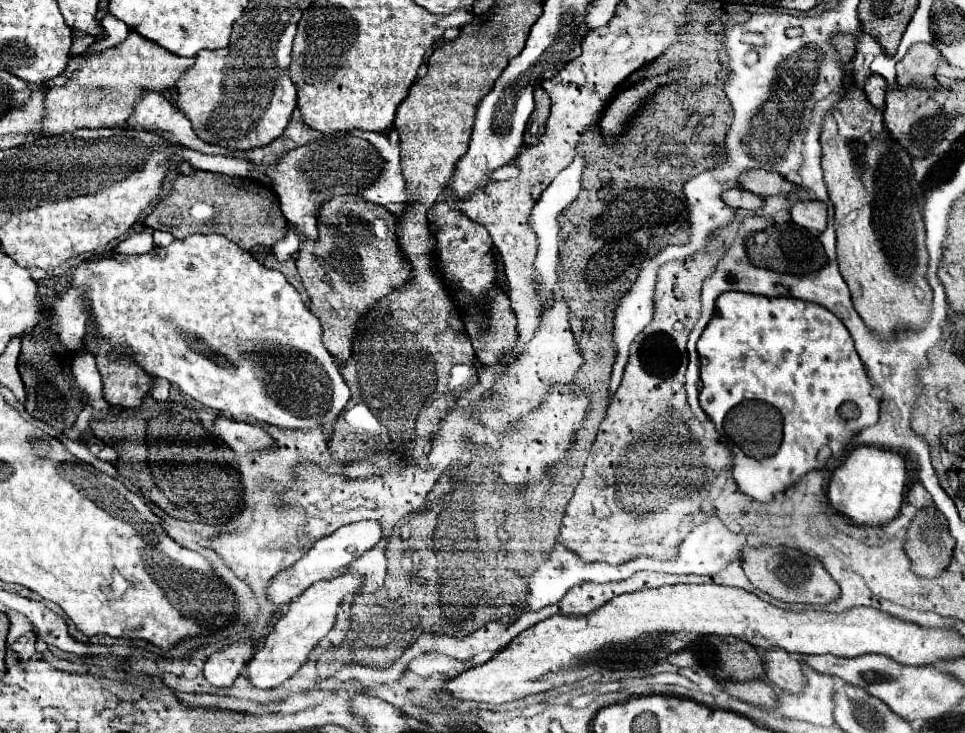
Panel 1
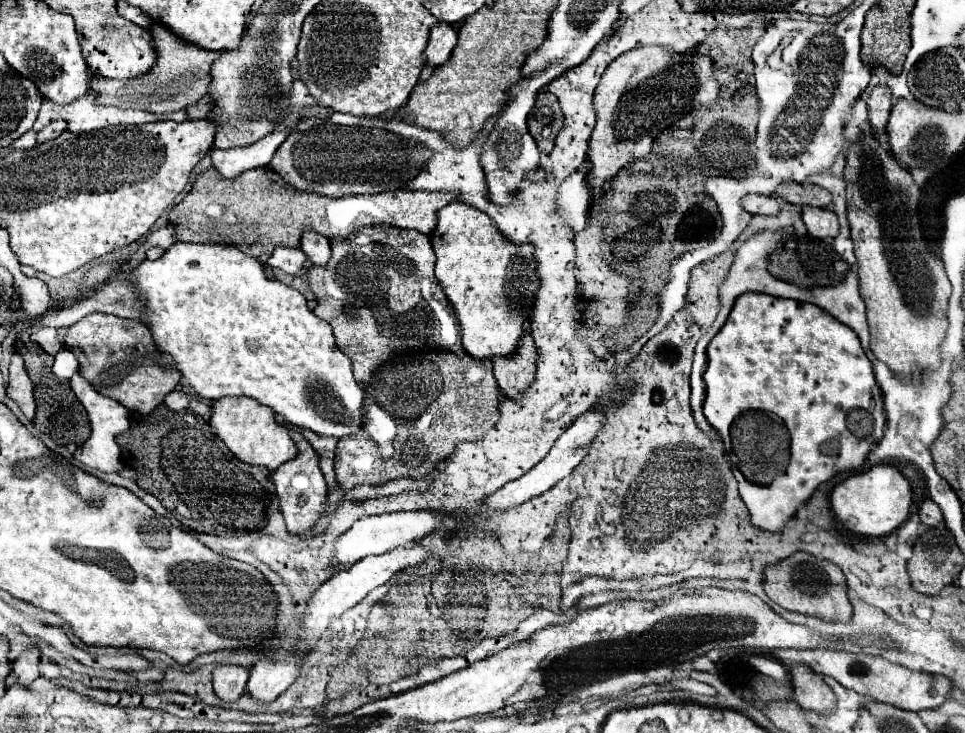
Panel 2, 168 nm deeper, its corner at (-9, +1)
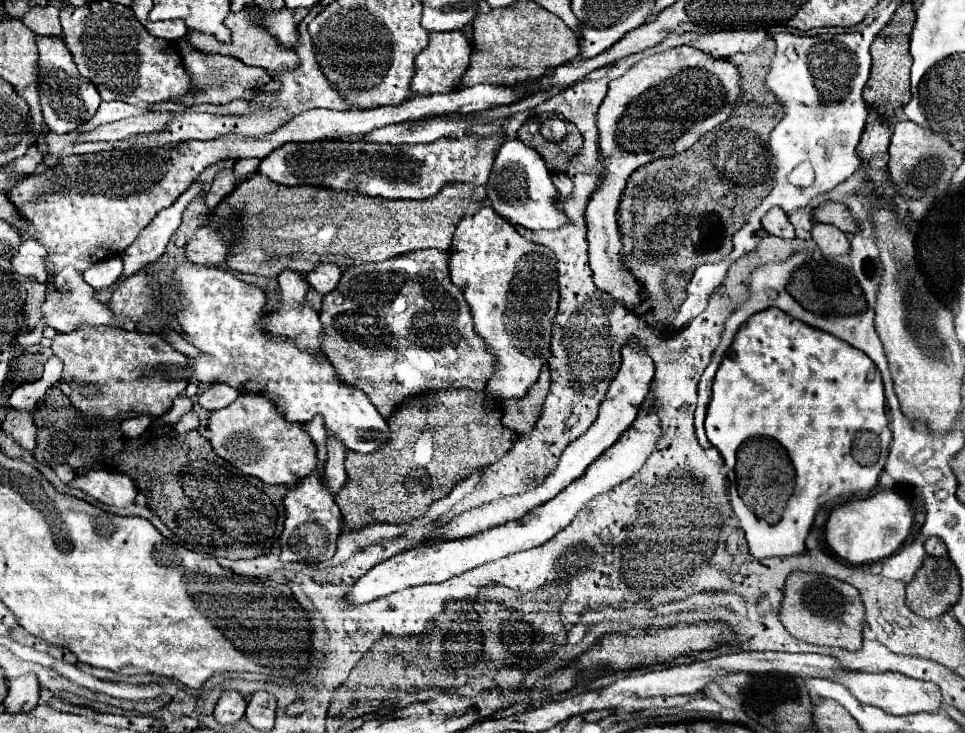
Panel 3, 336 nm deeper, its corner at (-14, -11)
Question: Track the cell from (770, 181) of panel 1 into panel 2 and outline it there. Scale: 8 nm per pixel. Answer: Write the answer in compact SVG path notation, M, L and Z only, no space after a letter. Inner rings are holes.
M788 182L788 184L782 184L782 190L778 190L778 196L782 196L790 204L814 206L814 208L832 208L830 192L820 188L820 186L814 186L814 184L798 186L794 182Z

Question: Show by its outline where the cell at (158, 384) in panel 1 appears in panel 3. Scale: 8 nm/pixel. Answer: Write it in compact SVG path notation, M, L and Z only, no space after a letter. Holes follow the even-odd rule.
M189 410L187 414L183 414L183 418L173 428L175 428L175 432L185 434L185 432L189 432L193 428L199 428L199 418L197 418L197 414L193 410Z

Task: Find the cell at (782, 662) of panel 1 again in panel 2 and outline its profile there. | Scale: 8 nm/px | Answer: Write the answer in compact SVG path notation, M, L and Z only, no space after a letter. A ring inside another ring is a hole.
M806 666L792 668L792 684L794 684L794 700L804 710L828 714L836 708L836 696L832 688L822 680L822 676L814 674Z

